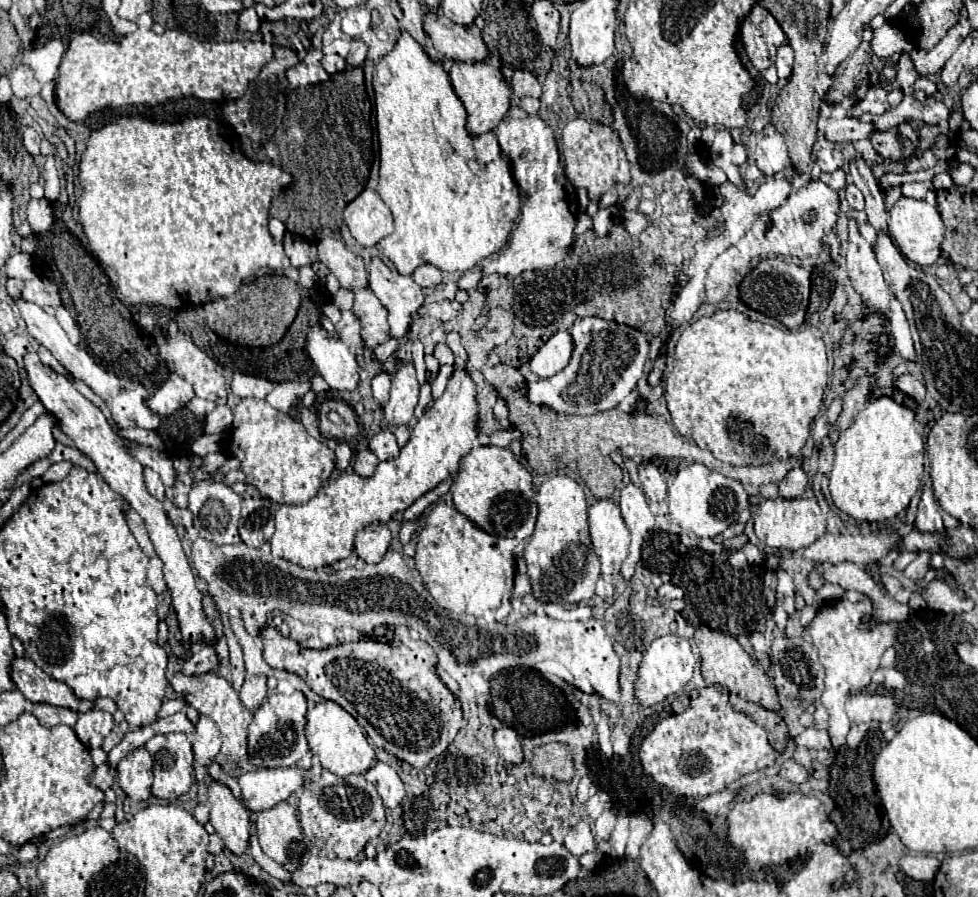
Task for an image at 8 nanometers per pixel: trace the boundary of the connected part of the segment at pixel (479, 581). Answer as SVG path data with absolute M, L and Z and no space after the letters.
M440 502L426 518L426 528L418 536L414 560L424 588L432 594L438 606L456 614L472 614L476 620L487 615L492 617L500 608L502 621L512 610L510 599L516 572L516 560L512 552L516 546L516 538L490 536L470 524L470 520L460 512Z

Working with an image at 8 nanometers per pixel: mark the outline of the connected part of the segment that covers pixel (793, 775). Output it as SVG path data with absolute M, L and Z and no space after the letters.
M784 762L780 766L780 776L794 782L794 784L802 784L802 782L808 782L808 770L804 770L802 766L794 764L794 762Z

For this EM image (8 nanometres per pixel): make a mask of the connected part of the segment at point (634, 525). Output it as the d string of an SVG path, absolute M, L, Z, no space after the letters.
M628 484L626 488L620 490L620 504L618 506L620 506L622 518L632 534L632 546L634 548L642 546L644 538L654 528L654 516L648 508L648 500L646 500L644 492L638 486Z

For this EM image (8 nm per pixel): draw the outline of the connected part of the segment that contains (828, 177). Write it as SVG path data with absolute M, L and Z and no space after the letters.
M838 168L838 170L832 172L832 174L820 174L820 180L822 180L824 184L828 184L832 190L842 190L844 184L846 184L846 180L844 180L844 170L842 170L842 168Z

